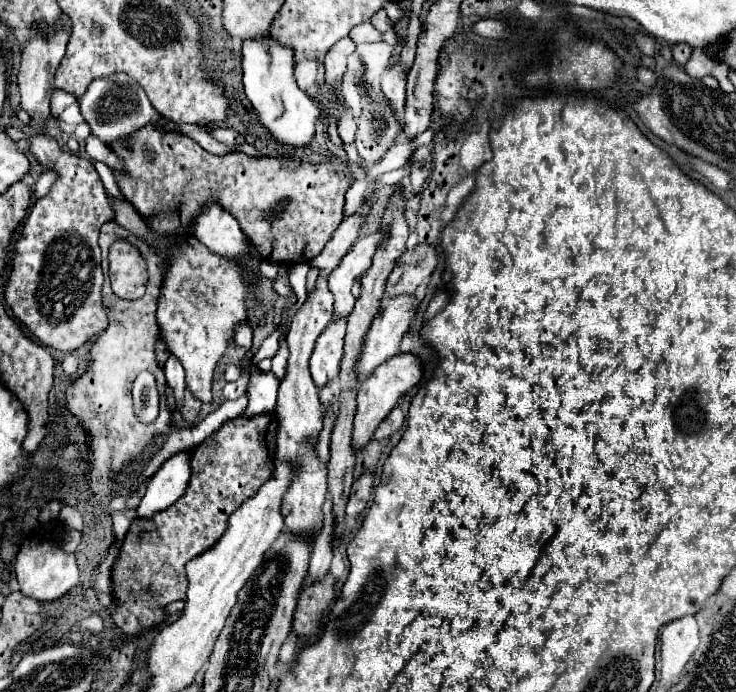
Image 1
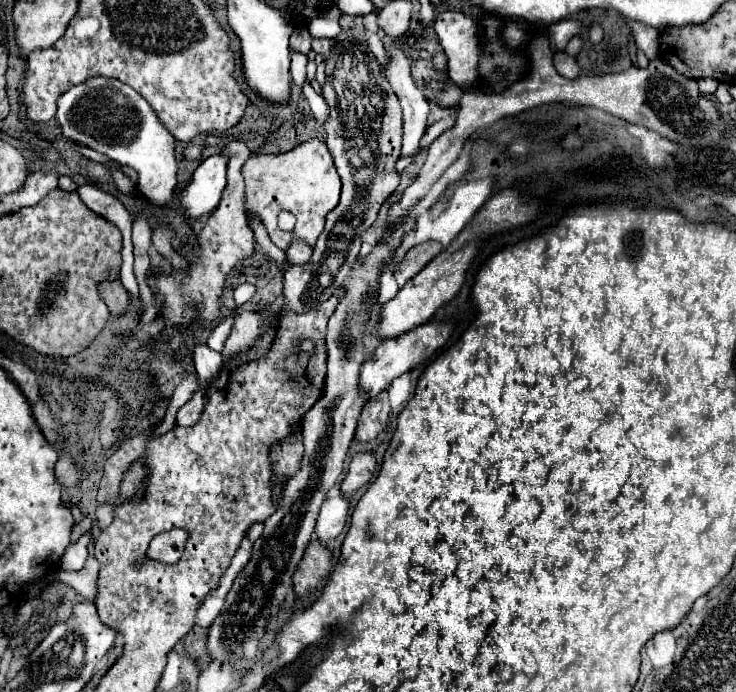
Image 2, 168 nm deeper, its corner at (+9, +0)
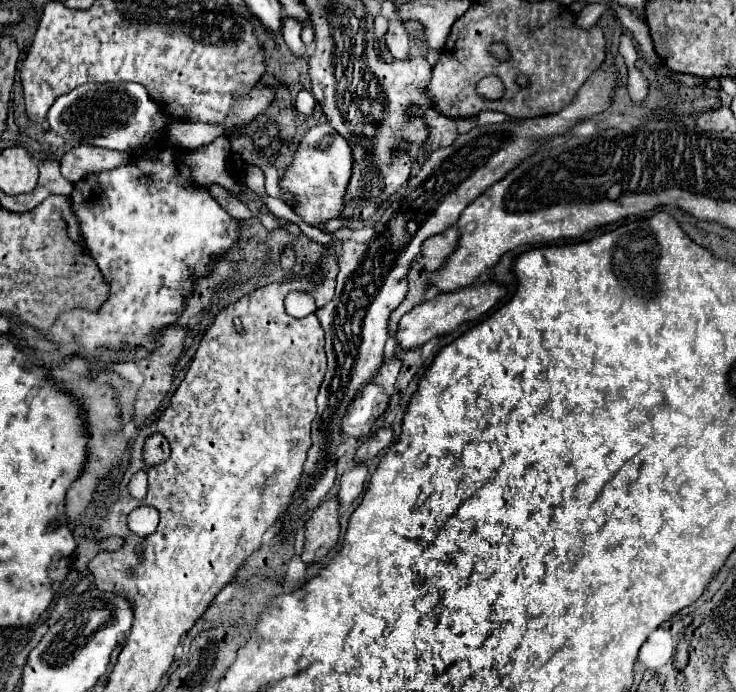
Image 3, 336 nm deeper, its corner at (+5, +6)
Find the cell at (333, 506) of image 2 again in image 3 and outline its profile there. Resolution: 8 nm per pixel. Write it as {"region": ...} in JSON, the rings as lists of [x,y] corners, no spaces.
{"region":[[[352,463],[352,469],[344,471],[342,479],[340,479],[340,493],[338,493],[338,499],[342,505],[348,505],[352,503],[364,489],[364,481],[366,481],[366,475],[368,475],[368,467],[366,463]]]}

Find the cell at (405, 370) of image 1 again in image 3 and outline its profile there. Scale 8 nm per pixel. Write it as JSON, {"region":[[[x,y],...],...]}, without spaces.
{"region":[[[480,283],[480,285],[468,285],[464,289],[460,287],[460,289],[452,291],[452,293],[438,293],[434,299],[420,303],[418,307],[414,307],[410,313],[406,313],[400,319],[400,329],[396,331],[398,343],[404,349],[410,349],[410,347],[424,345],[432,337],[452,333],[464,321],[472,321],[472,319],[478,319],[480,315],[484,315],[504,295],[506,295],[506,289],[500,287],[498,283]]]}

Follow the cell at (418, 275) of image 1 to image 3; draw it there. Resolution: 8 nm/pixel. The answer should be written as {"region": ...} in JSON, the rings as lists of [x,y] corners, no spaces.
{"region":[[[454,225],[454,227],[448,227],[444,233],[438,233],[428,241],[424,241],[422,253],[420,253],[420,263],[424,271],[434,273],[436,269],[440,269],[446,263],[448,255],[452,255],[452,251],[458,247],[458,239],[460,239],[460,231]]]}

